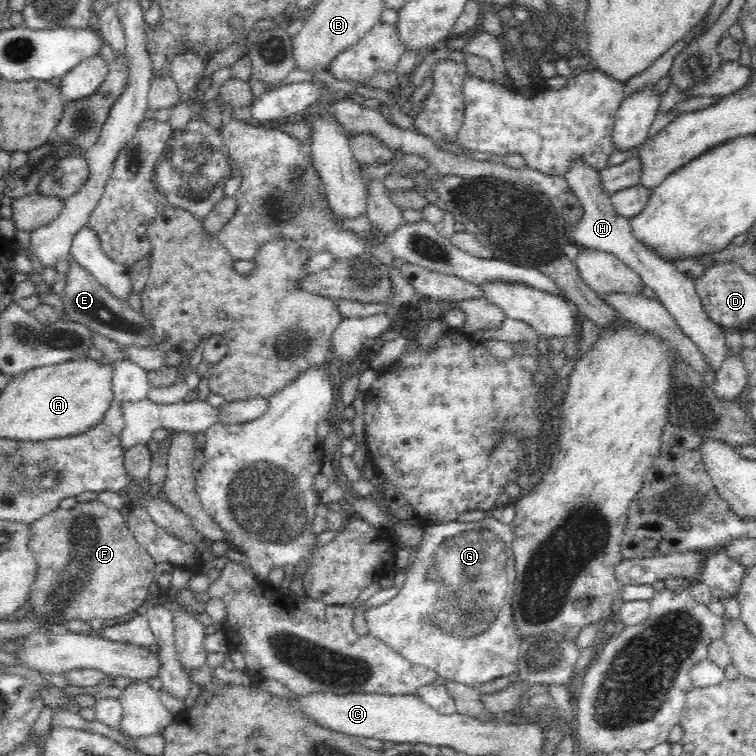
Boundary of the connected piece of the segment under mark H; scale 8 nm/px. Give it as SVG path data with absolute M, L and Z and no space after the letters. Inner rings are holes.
M574 160L566 170L564 178L573 190L583 208L582 218L576 224L568 227L568 235L576 241L578 246L602 250L614 254L622 263L626 264L638 277L644 281L646 287L656 293L656 299L666 308L670 317L676 321L684 335L699 348L700 354L709 362L711 370L720 370L726 356L724 329L715 324L703 310L701 299L695 290L693 278L678 272L672 262L661 258L651 248L643 244L630 229L629 219L620 216L611 203L610 195L602 189L598 178L598 170L588 166L581 160Z

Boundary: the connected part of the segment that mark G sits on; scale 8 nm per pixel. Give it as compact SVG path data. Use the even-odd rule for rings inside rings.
M488 514L487 517L476 522L451 521L441 524L427 524L422 528L424 536L420 545L413 549L413 557L410 564L404 566L406 572L405 582L397 595L387 603L363 608L365 622L369 633L391 646L398 654L407 661L415 665L422 665L432 671L438 672L438 678L447 681L462 683L471 687L478 687L485 682L508 676L512 672L517 672L519 667L519 648L522 643L520 633L514 625L514 617L511 607L511 595L515 592L515 556L513 551L514 529L512 524L501 524L496 518Z

